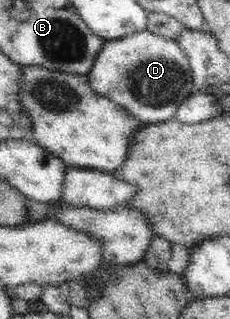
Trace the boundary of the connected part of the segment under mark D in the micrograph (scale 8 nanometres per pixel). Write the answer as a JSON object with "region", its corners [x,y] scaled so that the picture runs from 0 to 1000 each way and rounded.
{"region":[[[639,91],[465,129],[409,182],[378,254],[404,288],[461,301],[622,386],[752,373],[761,348],[843,288],[822,176],[770,125],[657,107]]]}

